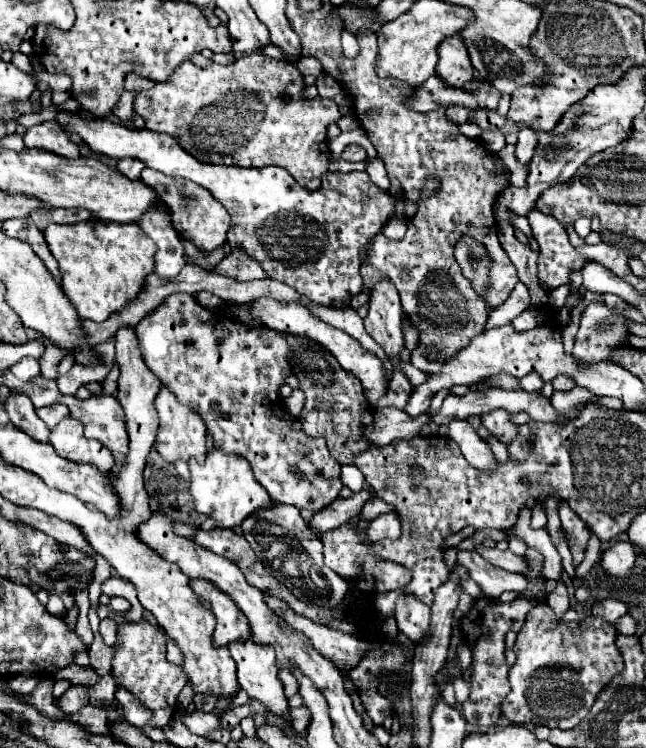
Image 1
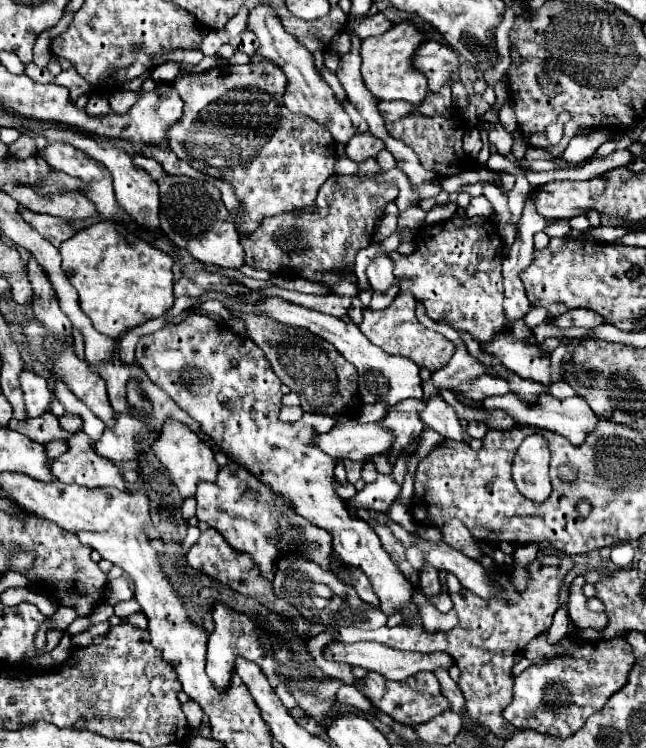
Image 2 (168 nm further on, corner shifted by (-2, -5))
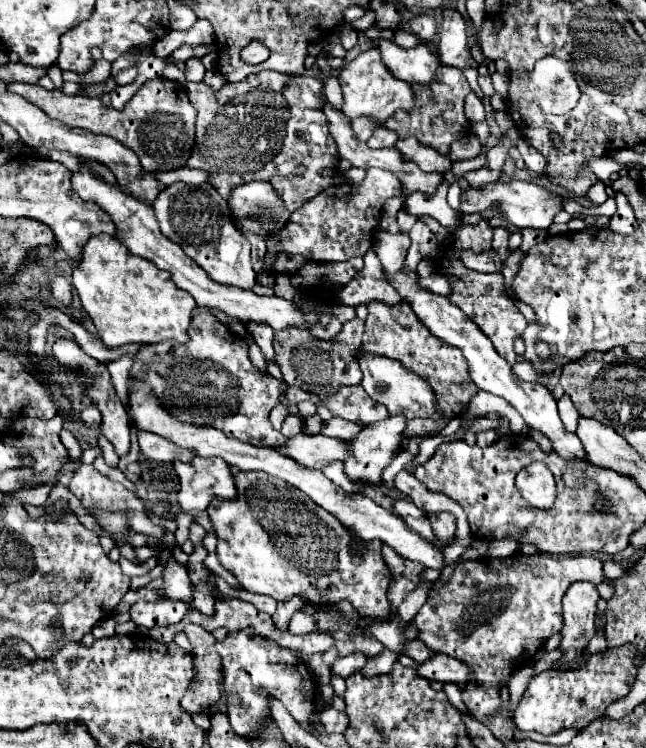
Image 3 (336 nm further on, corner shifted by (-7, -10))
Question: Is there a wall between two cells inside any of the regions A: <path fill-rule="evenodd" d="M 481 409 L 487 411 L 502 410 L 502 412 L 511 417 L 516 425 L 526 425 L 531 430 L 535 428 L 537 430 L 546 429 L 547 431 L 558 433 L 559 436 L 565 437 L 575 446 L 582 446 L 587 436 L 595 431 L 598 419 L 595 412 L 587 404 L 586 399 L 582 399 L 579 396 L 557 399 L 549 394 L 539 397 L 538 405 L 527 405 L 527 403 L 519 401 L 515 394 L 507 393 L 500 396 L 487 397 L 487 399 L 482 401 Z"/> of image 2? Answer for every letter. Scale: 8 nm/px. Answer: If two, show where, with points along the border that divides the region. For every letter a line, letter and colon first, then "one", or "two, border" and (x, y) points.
A: one

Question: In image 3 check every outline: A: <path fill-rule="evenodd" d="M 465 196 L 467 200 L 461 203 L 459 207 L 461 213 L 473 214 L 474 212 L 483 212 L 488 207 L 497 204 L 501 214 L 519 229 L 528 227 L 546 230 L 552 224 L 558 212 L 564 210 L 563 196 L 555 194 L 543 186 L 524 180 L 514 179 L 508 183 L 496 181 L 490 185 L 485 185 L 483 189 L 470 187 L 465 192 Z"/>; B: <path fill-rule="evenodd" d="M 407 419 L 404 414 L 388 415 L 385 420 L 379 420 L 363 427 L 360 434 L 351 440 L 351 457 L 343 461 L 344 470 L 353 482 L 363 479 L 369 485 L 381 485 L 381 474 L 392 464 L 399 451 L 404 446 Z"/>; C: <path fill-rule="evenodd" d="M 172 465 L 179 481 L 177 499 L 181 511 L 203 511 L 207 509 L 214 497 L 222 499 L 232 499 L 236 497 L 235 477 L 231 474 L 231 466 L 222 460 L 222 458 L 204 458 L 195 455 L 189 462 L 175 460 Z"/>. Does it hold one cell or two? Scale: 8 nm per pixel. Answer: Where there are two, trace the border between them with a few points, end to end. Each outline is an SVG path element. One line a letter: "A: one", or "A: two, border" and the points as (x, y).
A: one
B: one
C: one

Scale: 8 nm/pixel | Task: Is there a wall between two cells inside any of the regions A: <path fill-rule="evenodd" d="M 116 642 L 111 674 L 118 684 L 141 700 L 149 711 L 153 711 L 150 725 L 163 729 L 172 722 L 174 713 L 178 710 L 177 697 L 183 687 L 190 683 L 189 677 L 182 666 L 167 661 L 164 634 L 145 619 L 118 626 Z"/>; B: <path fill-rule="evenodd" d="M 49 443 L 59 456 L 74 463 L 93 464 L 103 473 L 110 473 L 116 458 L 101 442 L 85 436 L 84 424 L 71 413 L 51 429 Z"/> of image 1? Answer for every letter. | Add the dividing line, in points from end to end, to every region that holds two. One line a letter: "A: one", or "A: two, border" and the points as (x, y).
A: one
B: one

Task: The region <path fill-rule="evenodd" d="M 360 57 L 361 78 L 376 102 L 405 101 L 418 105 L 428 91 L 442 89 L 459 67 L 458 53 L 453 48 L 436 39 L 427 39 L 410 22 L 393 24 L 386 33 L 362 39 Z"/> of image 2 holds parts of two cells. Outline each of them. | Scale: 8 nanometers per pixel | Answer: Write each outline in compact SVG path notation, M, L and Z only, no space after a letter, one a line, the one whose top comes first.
M410 22L393 24L393 28L379 36L362 39L360 46L361 78L372 100L378 101L405 101L418 105L428 93L427 79L412 66L415 50L419 48L427 36L422 30Z
M427 39L415 50L412 66L427 79L428 91L436 92L458 72L458 53L448 44Z

